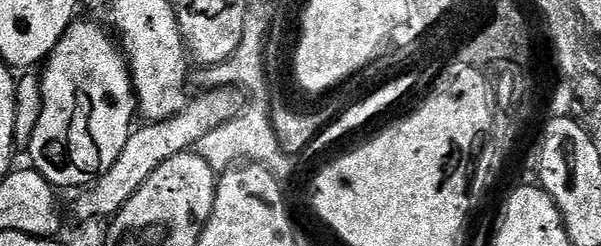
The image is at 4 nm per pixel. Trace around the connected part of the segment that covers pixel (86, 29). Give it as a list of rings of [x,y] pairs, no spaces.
[[[73,21],[68,26],[43,64],[44,75],[40,79],[42,113],[26,148],[26,154],[32,158],[31,166],[57,189],[84,189],[107,175],[114,161],[118,161],[122,149],[126,149],[128,138],[134,130],[132,118],[138,115],[136,88],[121,44],[107,26],[80,22]]]

